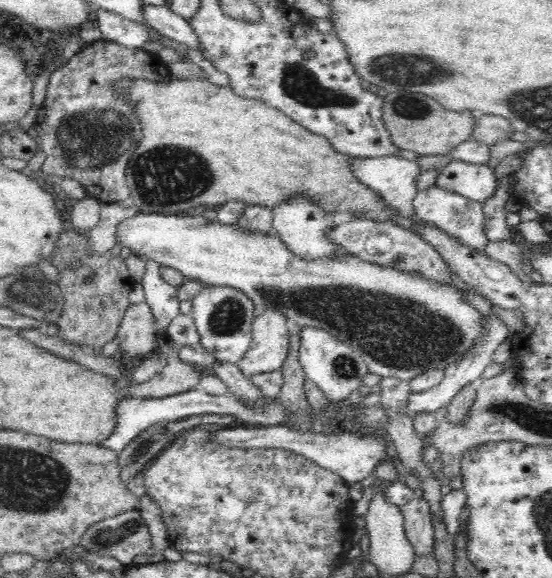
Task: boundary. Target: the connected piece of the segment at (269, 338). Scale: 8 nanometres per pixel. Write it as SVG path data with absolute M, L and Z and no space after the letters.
M271 308L256 316L251 326L249 350L237 364L240 372L252 377L280 370L291 346L289 325L289 321L279 311Z

